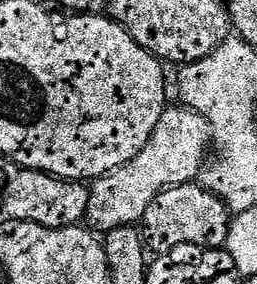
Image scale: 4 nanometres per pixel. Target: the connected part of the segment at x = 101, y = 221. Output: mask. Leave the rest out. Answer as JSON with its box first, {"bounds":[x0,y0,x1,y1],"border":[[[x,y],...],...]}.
{"bounds":[90,109,210,231],"border":[[[179,109],[165,110],[155,134],[138,156],[91,183],[90,222],[92,218],[91,225],[97,231],[139,223],[163,190],[181,186],[197,177],[196,173],[204,166],[204,153],[210,150],[210,127],[195,110]]]}

